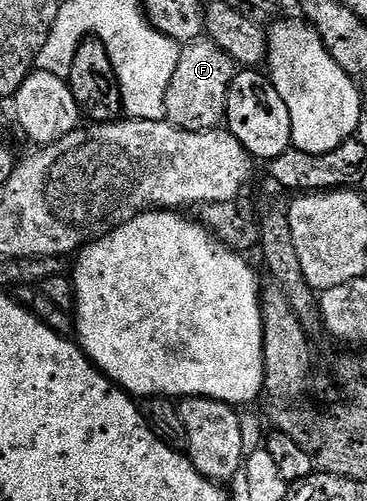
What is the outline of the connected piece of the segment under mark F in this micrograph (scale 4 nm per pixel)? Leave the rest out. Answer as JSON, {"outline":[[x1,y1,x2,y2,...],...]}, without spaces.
{"outline":[[200,39,182,46,177,71,173,71,173,79,165,95,166,120,189,132,205,132,216,128,227,116,227,96,236,72,234,59,225,55,225,51,221,51,221,47,209,39]]}

